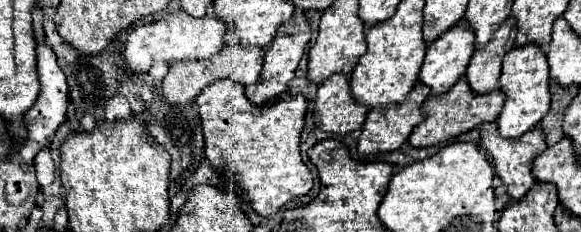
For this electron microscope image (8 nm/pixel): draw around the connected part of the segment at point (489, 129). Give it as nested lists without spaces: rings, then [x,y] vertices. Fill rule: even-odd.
[[[495,122],[491,124],[483,124],[481,126],[481,142],[479,146],[491,156],[493,160],[493,168],[497,172],[497,176],[503,180],[503,184],[507,186],[507,194],[513,198],[513,200],[521,200],[529,190],[531,186],[535,184],[535,178],[531,176],[531,164],[533,160],[547,148],[545,146],[545,136],[539,128],[533,128],[529,130],[527,134],[523,134],[521,138],[513,138],[513,140],[505,140],[499,136],[497,132],[497,126]]]

